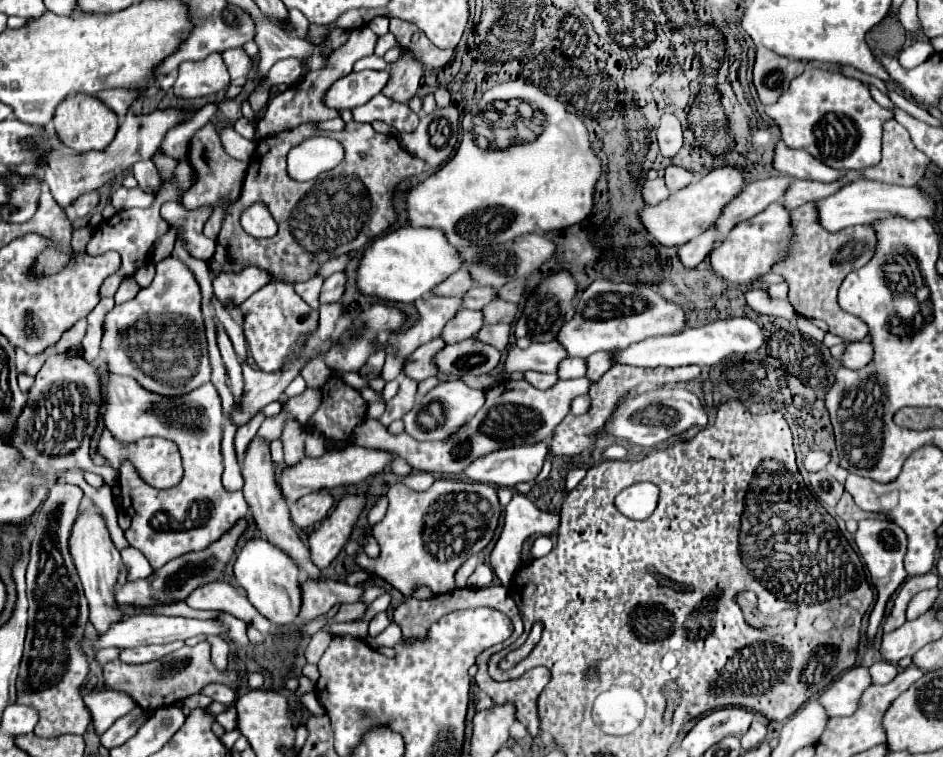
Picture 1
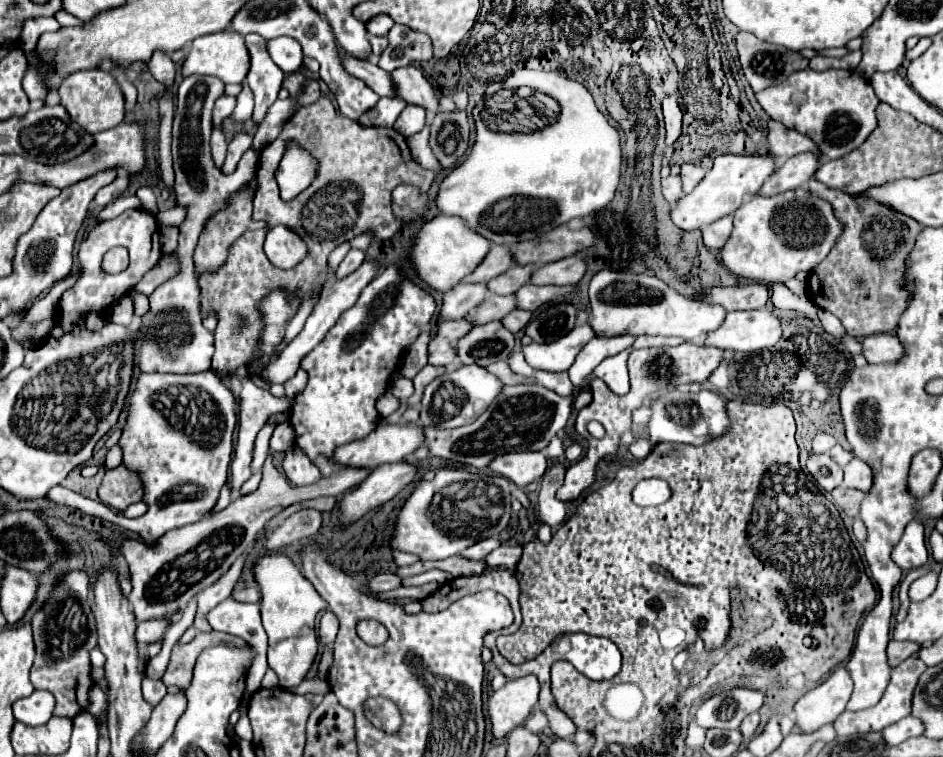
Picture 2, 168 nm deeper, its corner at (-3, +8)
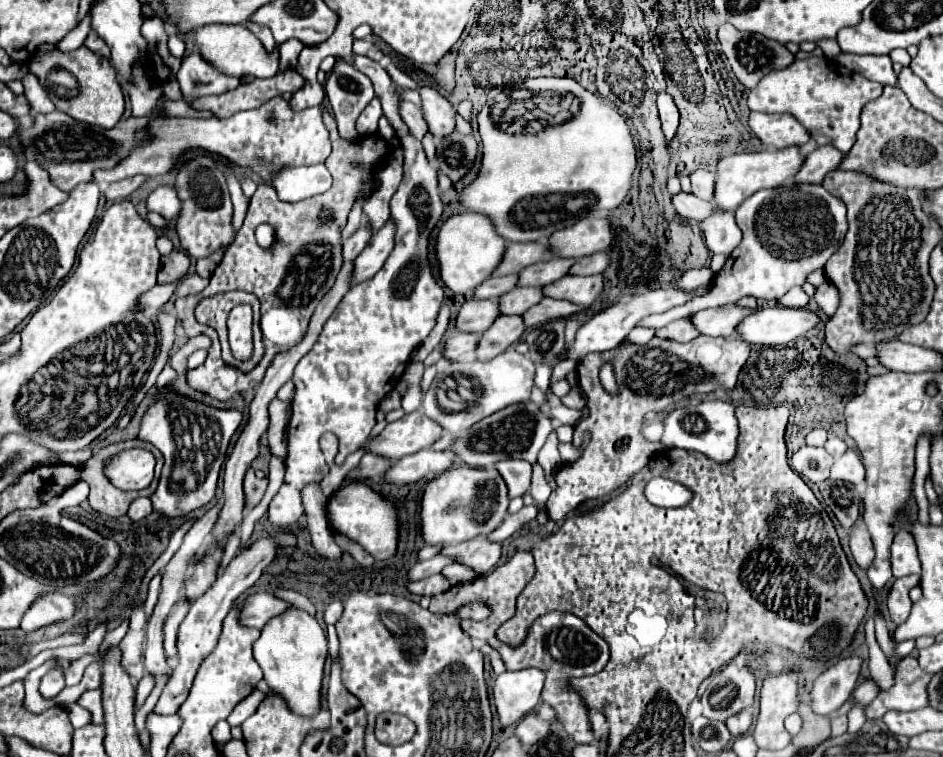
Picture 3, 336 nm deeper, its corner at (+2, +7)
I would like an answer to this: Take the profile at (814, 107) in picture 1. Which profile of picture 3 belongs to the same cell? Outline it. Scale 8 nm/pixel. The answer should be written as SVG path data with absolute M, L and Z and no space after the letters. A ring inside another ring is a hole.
M811 56L807 60L795 60L783 70L771 70L771 74L765 74L761 82L751 88L747 104L755 112L789 112L809 130L809 136L817 144L831 144L847 154L855 144L863 106L869 100L879 98L881 90L883 86L879 86L879 82L871 82L861 74L837 66L825 56Z

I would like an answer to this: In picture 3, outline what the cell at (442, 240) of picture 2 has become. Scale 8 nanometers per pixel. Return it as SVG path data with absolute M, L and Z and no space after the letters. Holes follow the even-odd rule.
M463 212L443 222L437 238L437 258L441 264L441 280L455 294L469 296L499 266L505 254L505 240L497 234L491 218L477 212Z

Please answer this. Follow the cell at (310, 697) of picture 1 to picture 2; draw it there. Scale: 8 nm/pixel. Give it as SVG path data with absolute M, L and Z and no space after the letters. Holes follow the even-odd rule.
M272 553L256 559L252 573L260 589L262 625L268 633L268 665L276 671L282 687L298 687L318 653L314 623L318 611L327 606L326 601L312 589L310 581L302 577L300 569L286 555Z

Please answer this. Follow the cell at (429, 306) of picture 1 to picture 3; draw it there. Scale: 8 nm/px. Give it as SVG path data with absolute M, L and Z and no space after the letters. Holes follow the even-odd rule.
M517 274L511 276L493 276L489 280L485 280L477 290L475 290L475 298L499 298L507 292L511 292L513 288L517 288Z

